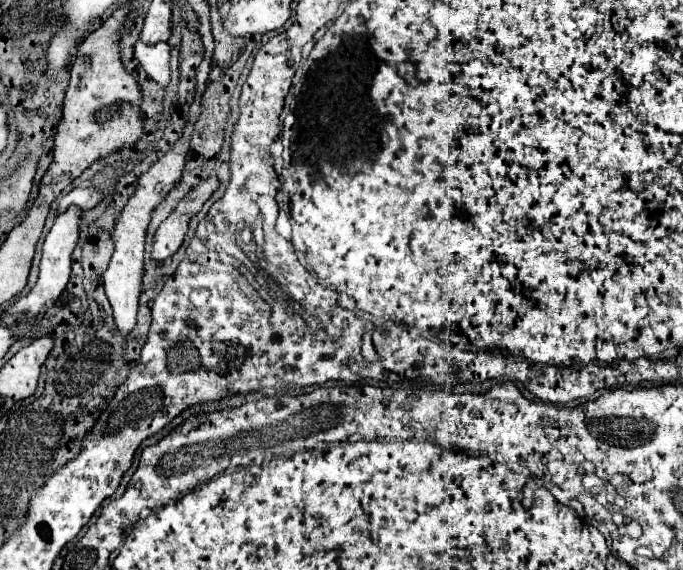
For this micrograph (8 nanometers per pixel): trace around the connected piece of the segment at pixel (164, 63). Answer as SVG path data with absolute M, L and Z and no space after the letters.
M141 40L135 42L135 60L145 70L145 74L155 80L161 88L165 88L171 80L169 74L169 44L161 42L155 46L145 46Z

